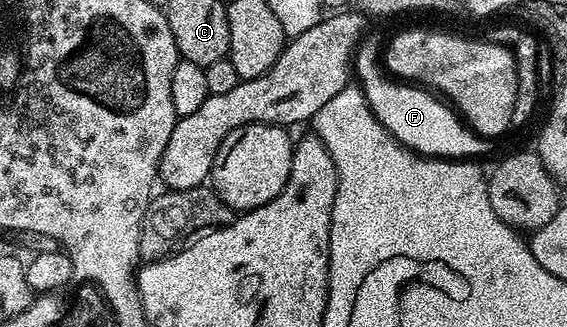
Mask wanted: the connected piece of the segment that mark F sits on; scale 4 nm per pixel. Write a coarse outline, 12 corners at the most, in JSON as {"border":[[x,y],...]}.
{"border":[[367,35],[353,57],[375,118],[425,157],[479,159],[488,142],[446,100],[381,68]]}

